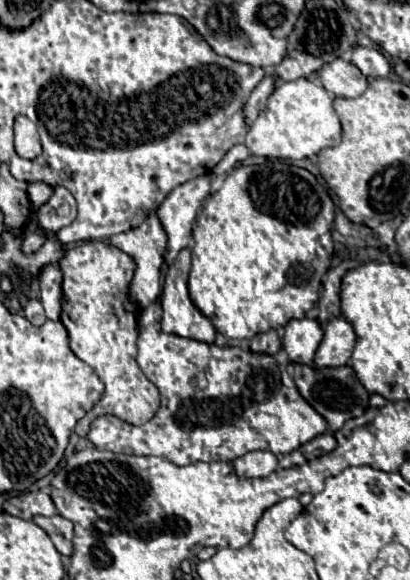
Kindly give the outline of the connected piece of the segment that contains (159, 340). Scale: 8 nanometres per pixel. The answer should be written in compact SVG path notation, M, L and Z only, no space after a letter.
M151 303L139 311L141 331L137 339L137 363L161 393L159 411L141 427L129 425L113 415L95 419L89 433L89 441L95 447L127 455L157 455L173 461L175 465L189 465L195 461L235 461L237 457L255 449L267 449L275 455L285 455L327 431L327 421L301 397L285 365L275 357L249 353L241 347L221 349L215 343L209 345L195 339L183 339L179 335L167 335L161 331L159 321L161 307L157 303Z

